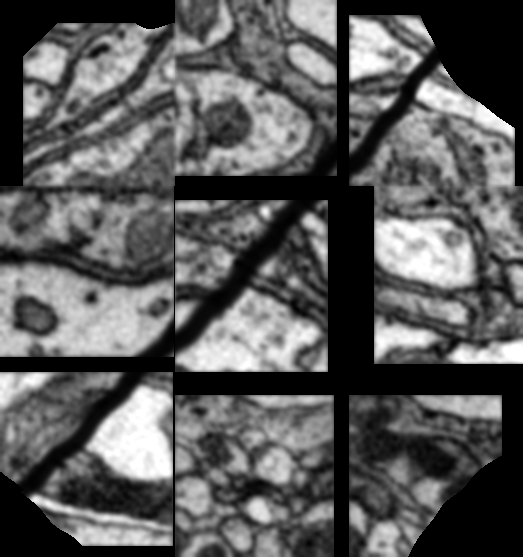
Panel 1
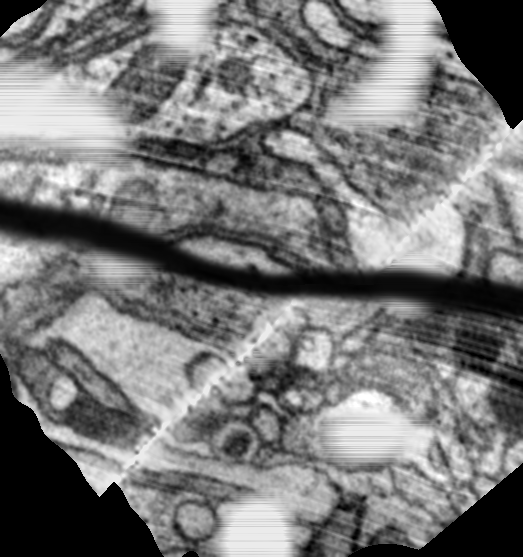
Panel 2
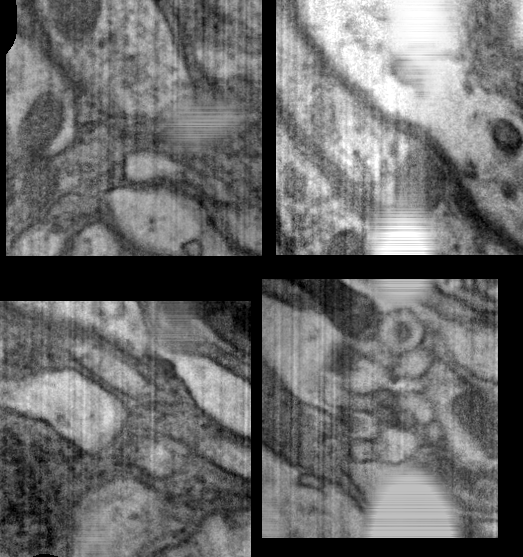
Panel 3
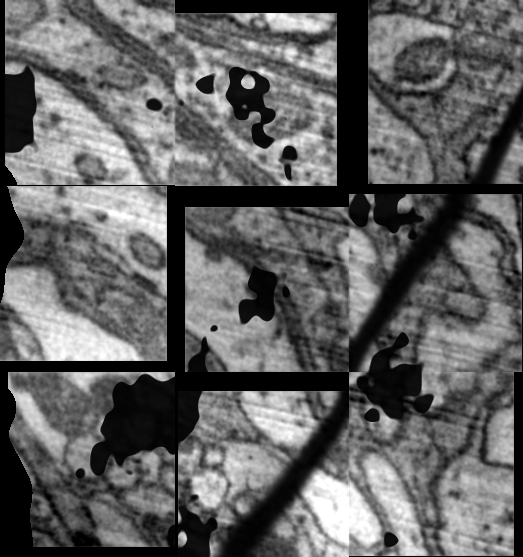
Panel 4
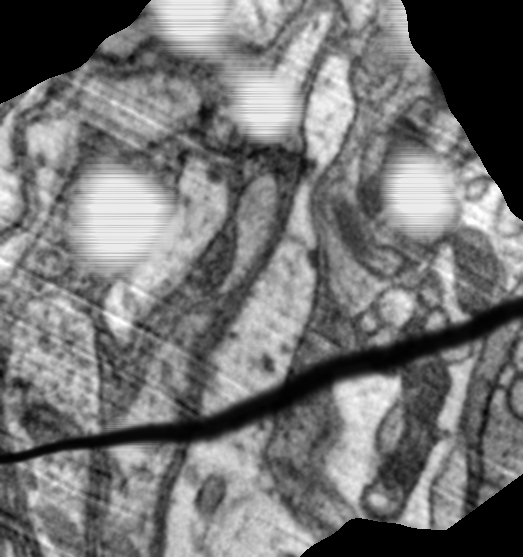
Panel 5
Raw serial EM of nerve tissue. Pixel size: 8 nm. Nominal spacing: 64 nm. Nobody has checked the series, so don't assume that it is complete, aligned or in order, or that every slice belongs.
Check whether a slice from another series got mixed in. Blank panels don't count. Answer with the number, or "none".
none

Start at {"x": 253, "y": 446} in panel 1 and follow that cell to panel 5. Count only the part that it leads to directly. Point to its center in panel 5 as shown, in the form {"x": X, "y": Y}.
{"x": 369, "y": 322}

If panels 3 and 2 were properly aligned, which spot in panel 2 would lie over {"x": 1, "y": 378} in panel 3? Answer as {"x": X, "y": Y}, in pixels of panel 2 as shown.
{"x": 323, "y": 204}

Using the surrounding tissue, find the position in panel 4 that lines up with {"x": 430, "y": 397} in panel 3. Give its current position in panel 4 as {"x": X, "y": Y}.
{"x": 166, "y": 487}

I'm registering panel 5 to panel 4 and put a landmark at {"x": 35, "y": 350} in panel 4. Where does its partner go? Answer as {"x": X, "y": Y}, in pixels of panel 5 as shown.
{"x": 387, "y": 425}

